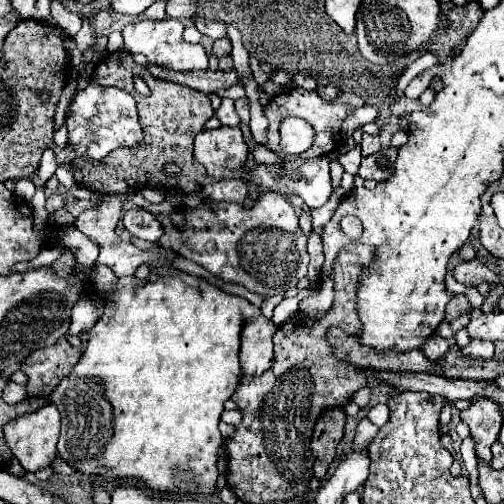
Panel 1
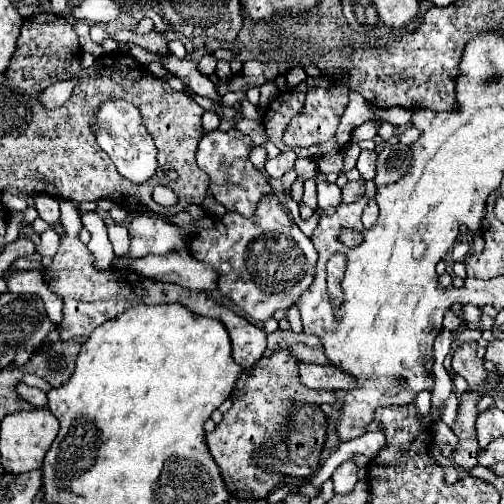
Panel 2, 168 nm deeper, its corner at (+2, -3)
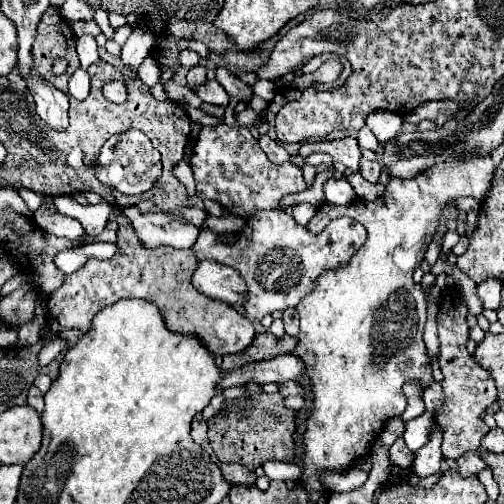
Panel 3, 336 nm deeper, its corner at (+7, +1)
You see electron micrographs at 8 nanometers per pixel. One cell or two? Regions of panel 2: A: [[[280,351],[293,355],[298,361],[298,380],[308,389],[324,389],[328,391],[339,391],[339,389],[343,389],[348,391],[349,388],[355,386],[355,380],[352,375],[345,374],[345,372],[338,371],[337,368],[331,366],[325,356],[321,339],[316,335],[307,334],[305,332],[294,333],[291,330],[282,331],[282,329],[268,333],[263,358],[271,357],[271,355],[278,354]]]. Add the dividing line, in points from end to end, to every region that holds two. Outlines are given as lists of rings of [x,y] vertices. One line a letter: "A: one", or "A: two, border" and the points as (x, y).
A: two, border (298, 362), (314, 363), (329, 364)

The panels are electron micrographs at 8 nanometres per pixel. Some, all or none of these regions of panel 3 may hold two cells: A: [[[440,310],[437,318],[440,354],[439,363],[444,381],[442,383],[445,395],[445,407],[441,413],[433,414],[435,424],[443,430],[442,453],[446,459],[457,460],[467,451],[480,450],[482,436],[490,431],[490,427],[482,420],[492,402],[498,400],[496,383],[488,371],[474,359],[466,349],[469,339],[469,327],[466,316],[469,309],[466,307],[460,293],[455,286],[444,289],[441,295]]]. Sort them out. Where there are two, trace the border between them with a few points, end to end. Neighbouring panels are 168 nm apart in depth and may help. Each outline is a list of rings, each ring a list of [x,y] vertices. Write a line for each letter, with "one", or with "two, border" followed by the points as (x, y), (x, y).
A: one

